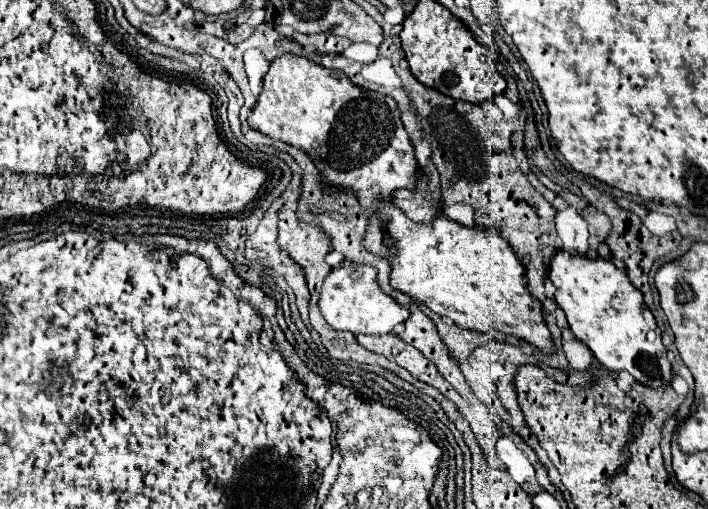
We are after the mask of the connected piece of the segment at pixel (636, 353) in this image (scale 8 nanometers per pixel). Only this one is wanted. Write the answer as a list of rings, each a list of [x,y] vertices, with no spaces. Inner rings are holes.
[[[559,250],[549,264],[549,280],[557,288],[555,302],[567,314],[571,332],[591,348],[605,368],[627,370],[637,382],[651,388],[671,382],[673,370],[661,344],[661,330],[623,268],[617,268],[609,258],[589,258]]]

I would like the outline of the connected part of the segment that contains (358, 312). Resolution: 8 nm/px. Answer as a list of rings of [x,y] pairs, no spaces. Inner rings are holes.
[[[341,262],[339,268],[331,270],[325,278],[319,308],[327,324],[335,330],[351,332],[351,334],[391,334],[393,328],[409,318],[409,310],[399,306],[391,296],[387,296],[377,286],[377,270],[367,264],[355,262]]]

